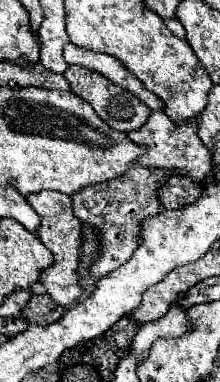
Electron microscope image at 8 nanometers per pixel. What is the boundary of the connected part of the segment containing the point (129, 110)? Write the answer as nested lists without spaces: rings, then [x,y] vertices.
[[[70,65],[68,71],[64,73],[64,77],[68,79],[70,89],[72,89],[74,93],[78,93],[84,101],[88,101],[88,103],[94,107],[96,115],[98,115],[100,119],[104,119],[106,123],[110,123],[110,127],[116,129],[116,131],[128,133],[128,131],[140,129],[140,127],[148,121],[148,117],[150,117],[150,113],[152,113],[152,111],[150,111],[138,97],[134,97],[130,91],[124,91],[122,87],[110,83],[106,77],[102,77],[102,75],[94,73],[94,71],[88,71],[88,69],[78,67],[78,65]]]

